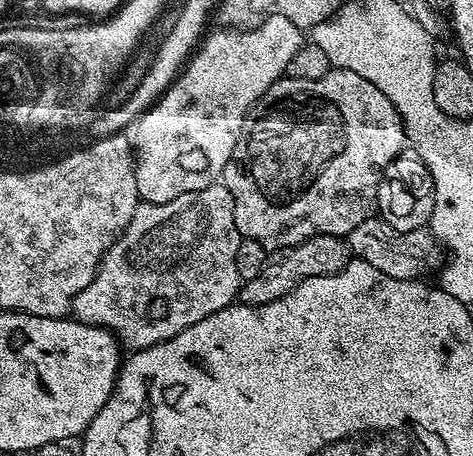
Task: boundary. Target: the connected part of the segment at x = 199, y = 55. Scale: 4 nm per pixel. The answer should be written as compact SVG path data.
M270 17L265 22L258 23L256 27L248 29L220 30L210 30L202 38L181 74L166 87L164 95L137 119L135 124L135 130L137 130L137 143L135 139L135 181L137 182L137 194L144 202L166 203L167 201L175 201L175 197L179 197L183 193L198 191L207 185L218 182L222 178L227 161L239 141L241 130L243 129L243 121L248 117L249 110L259 101L259 97L263 97L263 93L267 93L267 89L271 89L273 83L276 83L278 79L288 72L291 57L295 57L295 53L299 53L299 49L303 46L303 38L301 39L301 35L303 35L302 28L294 27L280 17Z

